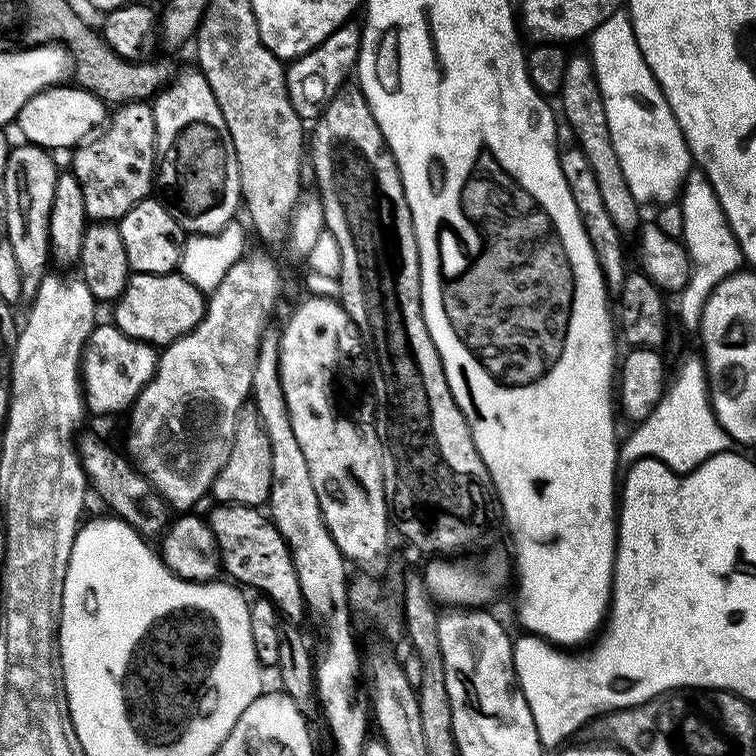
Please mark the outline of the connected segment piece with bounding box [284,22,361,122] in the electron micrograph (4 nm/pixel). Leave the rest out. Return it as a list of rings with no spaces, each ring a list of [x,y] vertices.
[[[355,23],[342,25],[334,34],[330,34],[316,48],[306,54],[297,56],[285,67],[286,90],[290,98],[290,106],[294,106],[294,114],[298,114],[301,122],[315,122],[323,112],[329,111],[332,99],[340,92],[340,87],[356,71],[356,63],[360,61],[361,29]]]

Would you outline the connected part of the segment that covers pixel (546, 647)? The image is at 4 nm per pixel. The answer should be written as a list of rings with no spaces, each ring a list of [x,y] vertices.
[[[522,635],[513,641],[512,647],[516,680],[530,706],[540,744],[546,750],[559,749],[568,736],[590,722],[584,716],[584,676],[568,672],[568,664],[580,664],[580,654],[564,653],[543,637]]]

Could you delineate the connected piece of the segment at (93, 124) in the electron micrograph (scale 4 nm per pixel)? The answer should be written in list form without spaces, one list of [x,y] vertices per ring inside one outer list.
[[[68,86],[45,88],[34,98],[30,98],[26,106],[22,106],[18,123],[29,145],[40,150],[55,150],[54,148],[72,150],[81,142],[87,141],[105,123],[106,105],[103,100],[98,99],[93,92],[88,92],[85,88],[64,87]]]

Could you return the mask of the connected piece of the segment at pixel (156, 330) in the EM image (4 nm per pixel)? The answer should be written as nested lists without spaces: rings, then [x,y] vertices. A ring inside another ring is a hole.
[[[132,272],[124,293],[115,301],[114,323],[122,330],[122,334],[130,338],[145,340],[153,346],[167,346],[196,329],[198,322],[204,317],[205,307],[205,293],[193,286],[183,274]]]

